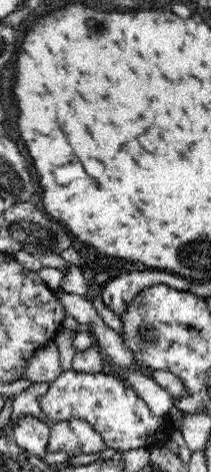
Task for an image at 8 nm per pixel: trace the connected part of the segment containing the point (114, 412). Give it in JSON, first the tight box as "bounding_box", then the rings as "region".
{"bounding_box":[40,328,178,451],"region":[[[67,328],[53,341],[59,350],[59,363],[63,373],[50,383],[47,393],[40,396],[40,408],[43,413],[57,422],[79,419],[91,424],[91,428],[103,438],[104,447],[114,450],[129,451],[139,448],[151,448],[153,437],[157,441],[165,441],[165,437],[178,427],[175,426],[167,414],[156,417],[145,401],[133,390],[133,387],[123,376],[115,375],[112,371],[96,374],[79,372],[72,369],[72,361],[77,351],[73,345],[75,334]]]}

